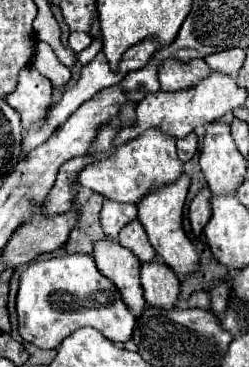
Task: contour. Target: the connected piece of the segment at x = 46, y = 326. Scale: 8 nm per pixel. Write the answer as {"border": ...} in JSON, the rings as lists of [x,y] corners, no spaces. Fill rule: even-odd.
{"border":[[[84,253],[34,261],[20,275],[16,313],[20,337],[40,349],[58,347],[64,337],[80,327],[94,327],[106,339],[126,343],[132,337],[136,323],[136,317],[122,301],[118,287],[98,271],[94,257]]]}

